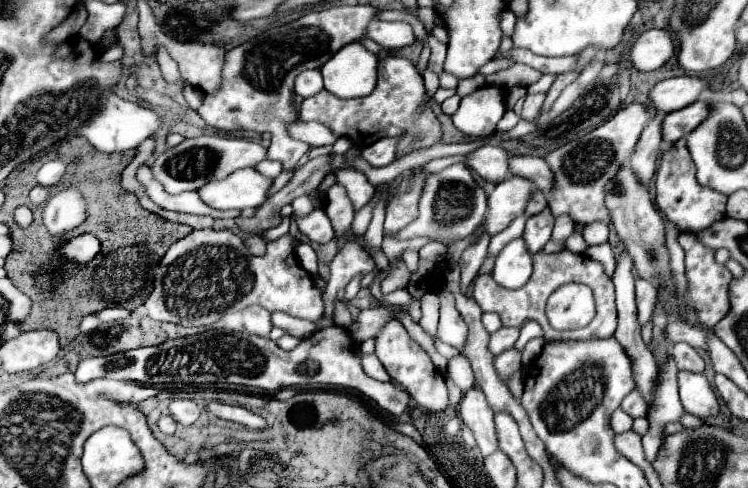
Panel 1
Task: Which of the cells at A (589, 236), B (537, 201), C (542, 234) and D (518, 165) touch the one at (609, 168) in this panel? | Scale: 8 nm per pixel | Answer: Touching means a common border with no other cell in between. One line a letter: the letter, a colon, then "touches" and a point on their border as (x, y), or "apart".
A: touches (596, 221)
B: touches (546, 200)
C: touches (551, 212)
D: touches (550, 171)

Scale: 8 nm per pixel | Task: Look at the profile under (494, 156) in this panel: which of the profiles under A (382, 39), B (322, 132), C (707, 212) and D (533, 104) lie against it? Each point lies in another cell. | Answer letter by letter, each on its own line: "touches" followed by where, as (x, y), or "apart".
A: apart
B: apart
C: apart
D: apart

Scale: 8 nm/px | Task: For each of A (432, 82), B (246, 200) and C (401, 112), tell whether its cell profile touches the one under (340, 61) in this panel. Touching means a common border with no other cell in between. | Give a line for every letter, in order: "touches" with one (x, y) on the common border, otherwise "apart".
A: apart
B: apart
C: touches (356, 97)

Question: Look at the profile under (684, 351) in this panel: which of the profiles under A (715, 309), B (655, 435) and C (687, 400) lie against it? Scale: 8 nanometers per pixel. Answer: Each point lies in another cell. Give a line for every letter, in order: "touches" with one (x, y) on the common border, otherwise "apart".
A: apart
B: touches (675, 361)
C: touches (690, 371)

